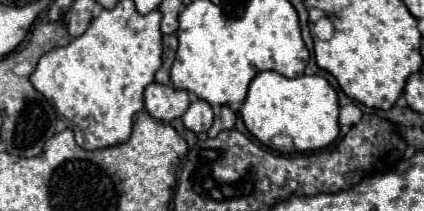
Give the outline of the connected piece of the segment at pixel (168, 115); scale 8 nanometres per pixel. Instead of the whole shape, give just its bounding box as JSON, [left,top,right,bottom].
[144,82,190,122]

